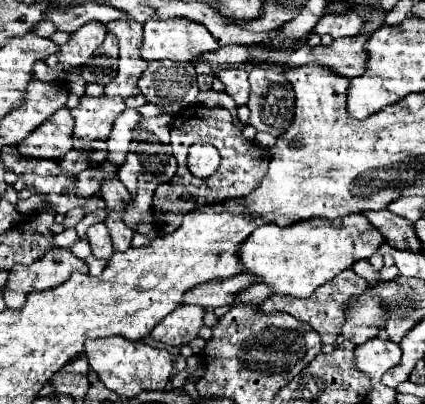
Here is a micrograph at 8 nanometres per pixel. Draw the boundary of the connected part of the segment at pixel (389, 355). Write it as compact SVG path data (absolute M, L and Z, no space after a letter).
M373 338L355 348L357 368L369 374L373 384L379 384L381 376L401 362L401 348L391 340Z

